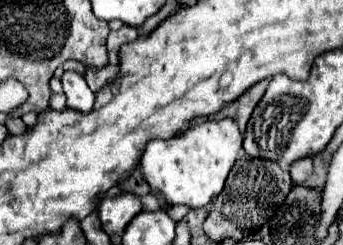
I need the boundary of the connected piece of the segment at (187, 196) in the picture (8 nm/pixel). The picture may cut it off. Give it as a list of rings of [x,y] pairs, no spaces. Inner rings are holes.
[[[209,120],[205,124],[189,128],[183,136],[175,136],[169,140],[151,140],[141,156],[141,172],[143,180],[149,184],[151,194],[161,194],[167,204],[185,204],[189,208],[203,208],[223,190],[229,170],[237,160],[237,152],[243,144],[243,136],[235,124],[235,120]]]

